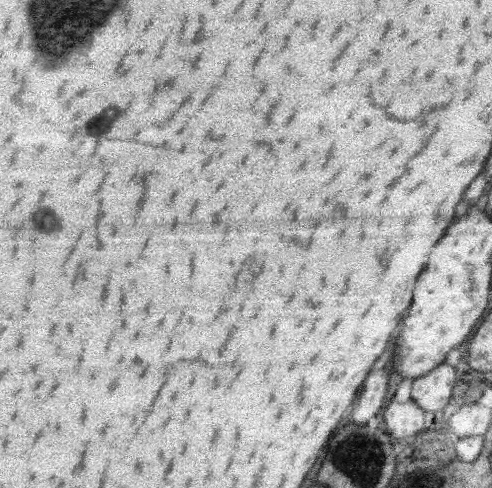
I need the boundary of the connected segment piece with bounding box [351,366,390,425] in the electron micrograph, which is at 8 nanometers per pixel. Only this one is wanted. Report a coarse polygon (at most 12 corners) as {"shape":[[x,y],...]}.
{"shape":[[387,366],[367,374],[351,410],[351,422],[365,424],[383,405]]}

